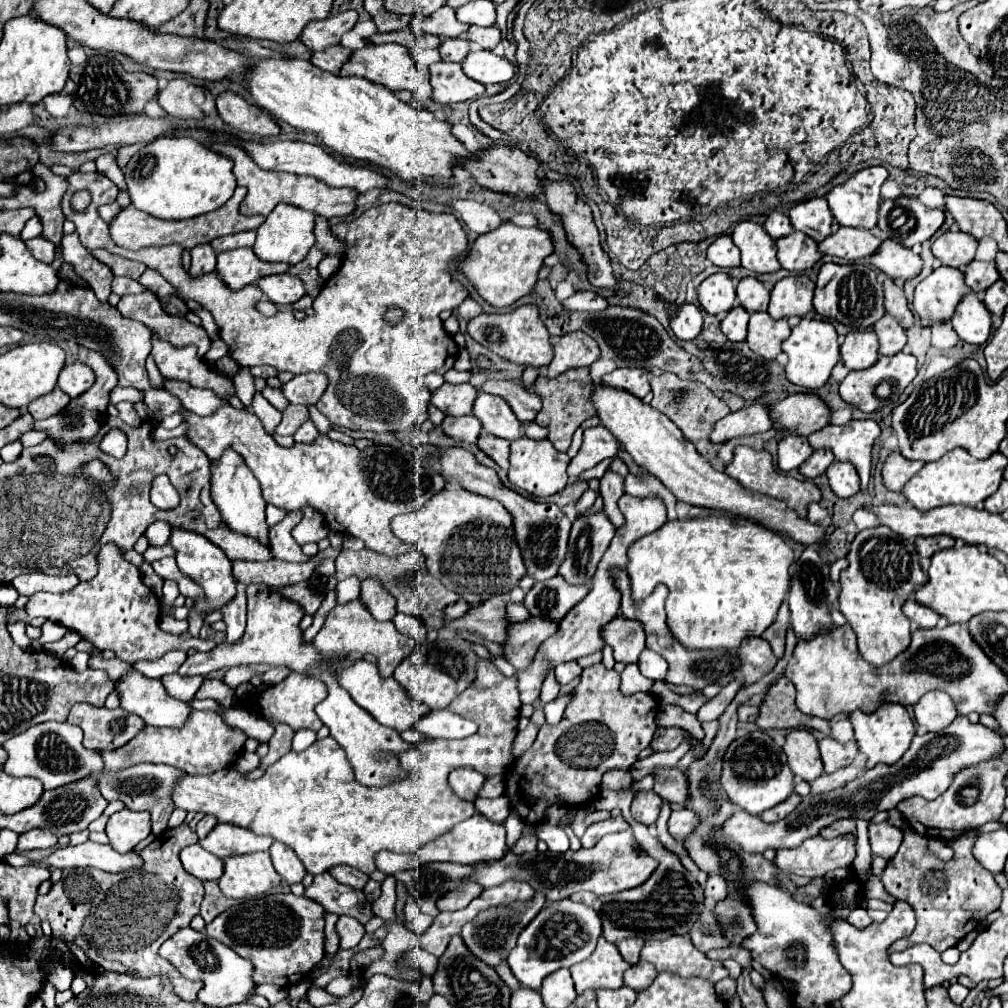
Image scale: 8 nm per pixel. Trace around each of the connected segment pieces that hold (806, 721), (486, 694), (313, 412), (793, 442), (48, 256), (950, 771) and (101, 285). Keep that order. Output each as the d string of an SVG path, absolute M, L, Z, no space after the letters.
M786 677L778 679L764 693L756 725L760 729L764 729L764 731L766 729L798 729L798 727L806 727L806 729L816 729L816 731L822 731L824 735L830 735L828 721L800 713L796 703L794 703L794 697L796 697L794 685Z
M480 659L478 663L478 675L470 689L460 693L452 703L452 711L458 715L464 715L466 719L478 723L478 733L460 741L444 741L444 739L426 739L424 743L416 745L414 749L400 753L400 767L404 767L410 777L402 781L388 783L388 787L362 787L354 781L352 767L346 759L344 749L332 739L326 737L322 741L316 741L306 751L290 751L282 759L278 759L274 765L270 765L262 777L248 781L244 775L240 775L234 769L222 769L212 775L184 775L180 783L176 783L172 791L172 801L176 807L184 811L200 811L210 813L222 823L232 823L238 827L252 829L256 835L270 835L276 841L282 841L284 845L292 847L294 853L304 863L306 871L310 875L320 875L328 871L334 865L350 865L366 875L376 871L374 857L378 851L396 851L396 853L416 853L424 843L436 839L438 835L450 831L456 823L468 819L474 815L474 805L464 803L464 799L458 799L448 785L448 773L458 767L472 767L478 769L478 773L490 777L504 773L512 757L512 743L518 733L518 715L520 715L520 697L516 689L516 679L500 675L500 671L494 667L492 661Z
M310 407L310 419L314 421L314 425L318 427L318 431L320 431L322 435L326 435L326 433L332 429L332 423L328 421L328 417L324 417L316 407Z
M800 435L784 437L778 443L778 469L784 473L790 469L798 469L812 455L812 451L814 449L810 447L806 437Z
M38 237L38 239L28 241L26 245L28 245L28 249L32 251L32 255L34 255L38 261L42 261L42 263L46 263L46 265L50 265L50 263L54 261L54 245L48 243L46 239Z
M956 717L954 723L940 733L916 735L910 749L898 759L896 765L876 765L852 783L830 791L828 795L808 795L800 801L800 805L782 821L764 823L756 815L746 811L736 811L722 827L722 835L744 847L748 853L762 853L764 849L780 849L780 847L796 847L804 839L820 835L824 827L838 819L866 819L870 821L880 811L894 809L900 801L908 797L924 797L928 801L936 799L946 791L952 783L954 773L958 773L966 765L974 765L992 757L1000 757L1004 753L1004 743L998 733L984 725L974 725L968 717Z
M76 231L72 235L64 235L62 239L62 261L68 263L76 271L76 275L92 287L100 301L108 301L108 295L112 293L110 283L114 275L108 267L96 261L88 249L82 247Z

